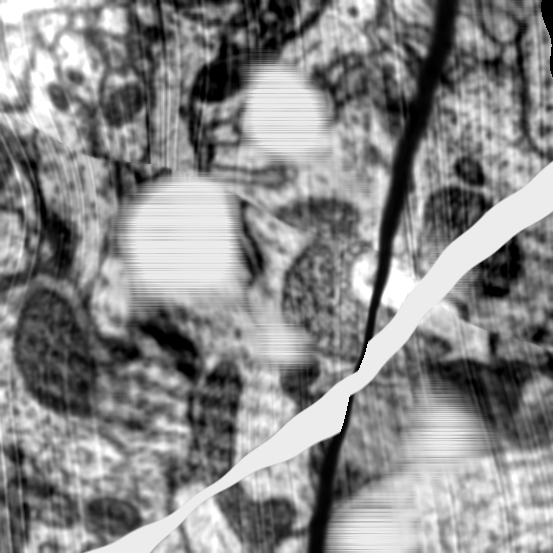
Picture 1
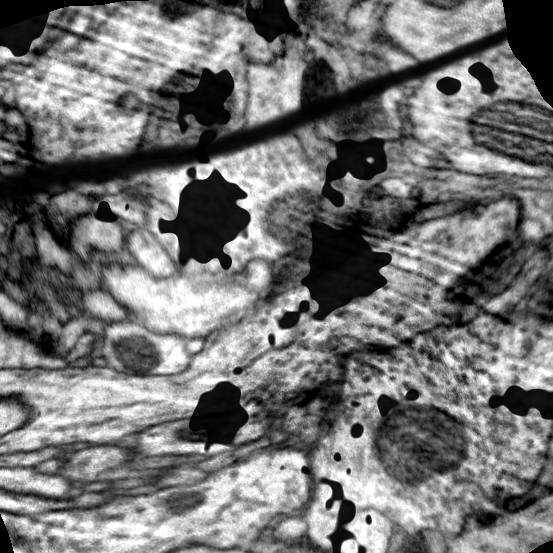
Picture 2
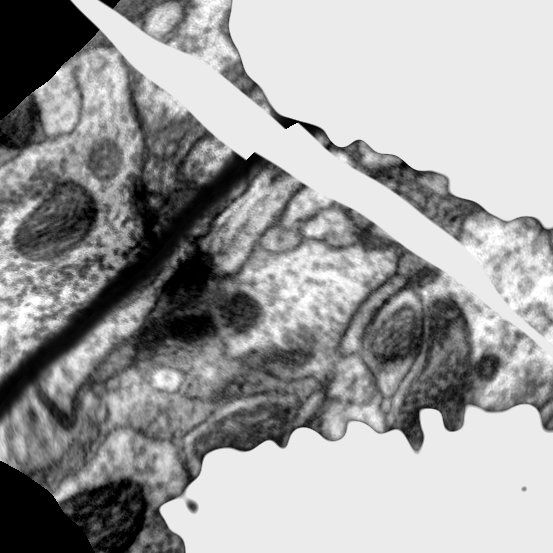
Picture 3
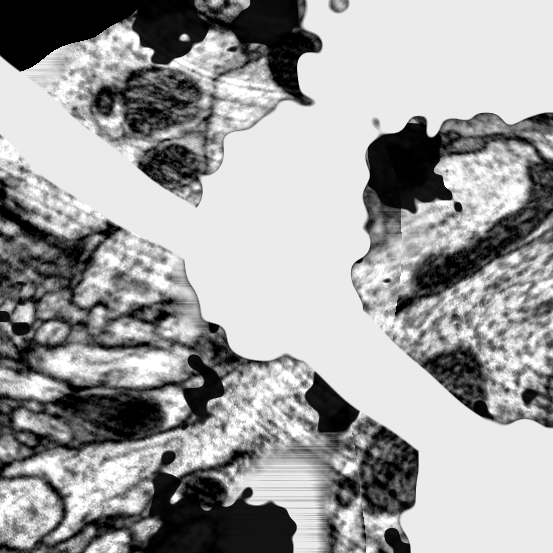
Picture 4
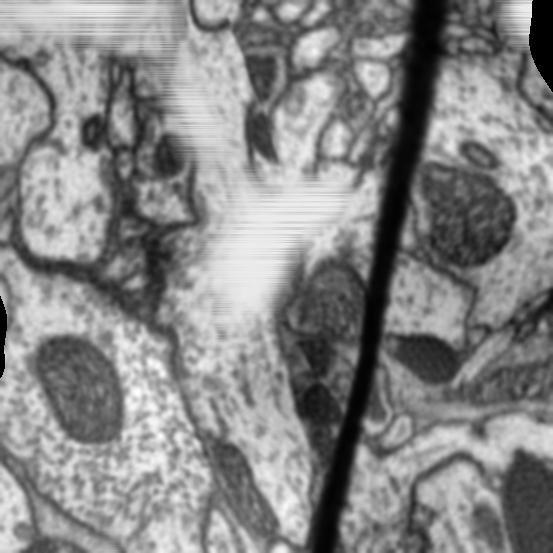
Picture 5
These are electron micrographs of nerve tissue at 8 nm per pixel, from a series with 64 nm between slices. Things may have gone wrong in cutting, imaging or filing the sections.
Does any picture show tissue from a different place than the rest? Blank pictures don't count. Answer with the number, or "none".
none

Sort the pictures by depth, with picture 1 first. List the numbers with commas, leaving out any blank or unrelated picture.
1, 4, 5, 2, 3

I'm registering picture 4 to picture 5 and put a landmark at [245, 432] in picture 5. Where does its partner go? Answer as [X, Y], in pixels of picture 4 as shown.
[468, 222]

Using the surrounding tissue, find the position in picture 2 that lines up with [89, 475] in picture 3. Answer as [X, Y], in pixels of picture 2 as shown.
[512, 169]

